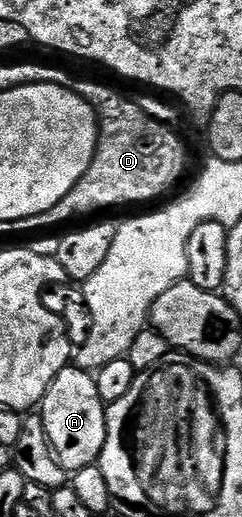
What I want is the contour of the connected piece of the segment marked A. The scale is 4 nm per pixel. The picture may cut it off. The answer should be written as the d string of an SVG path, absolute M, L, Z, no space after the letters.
M70 366L51 382L39 405L39 415L57 460L72 474L97 464L107 438L106 405L99 398L97 381L86 369Z

